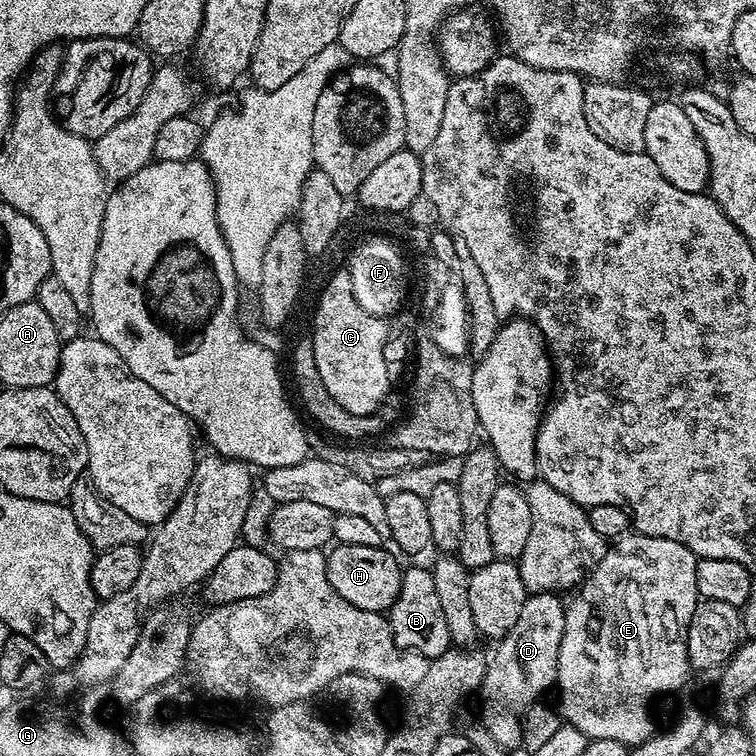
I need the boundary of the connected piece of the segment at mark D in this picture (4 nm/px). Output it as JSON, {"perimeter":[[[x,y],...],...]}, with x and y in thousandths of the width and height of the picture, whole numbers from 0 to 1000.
{"perimeter":[[[710,783],[700,787],[698,795],[690,802],[685,823],[680,823],[675,835],[657,848],[653,865],[647,869],[635,914],[635,923],[639,923],[635,955],[651,978],[667,991],[679,991],[677,987],[687,979],[689,983],[693,955],[687,948],[690,937],[734,909],[738,862],[749,828],[747,803],[747,795],[737,784]]]}

